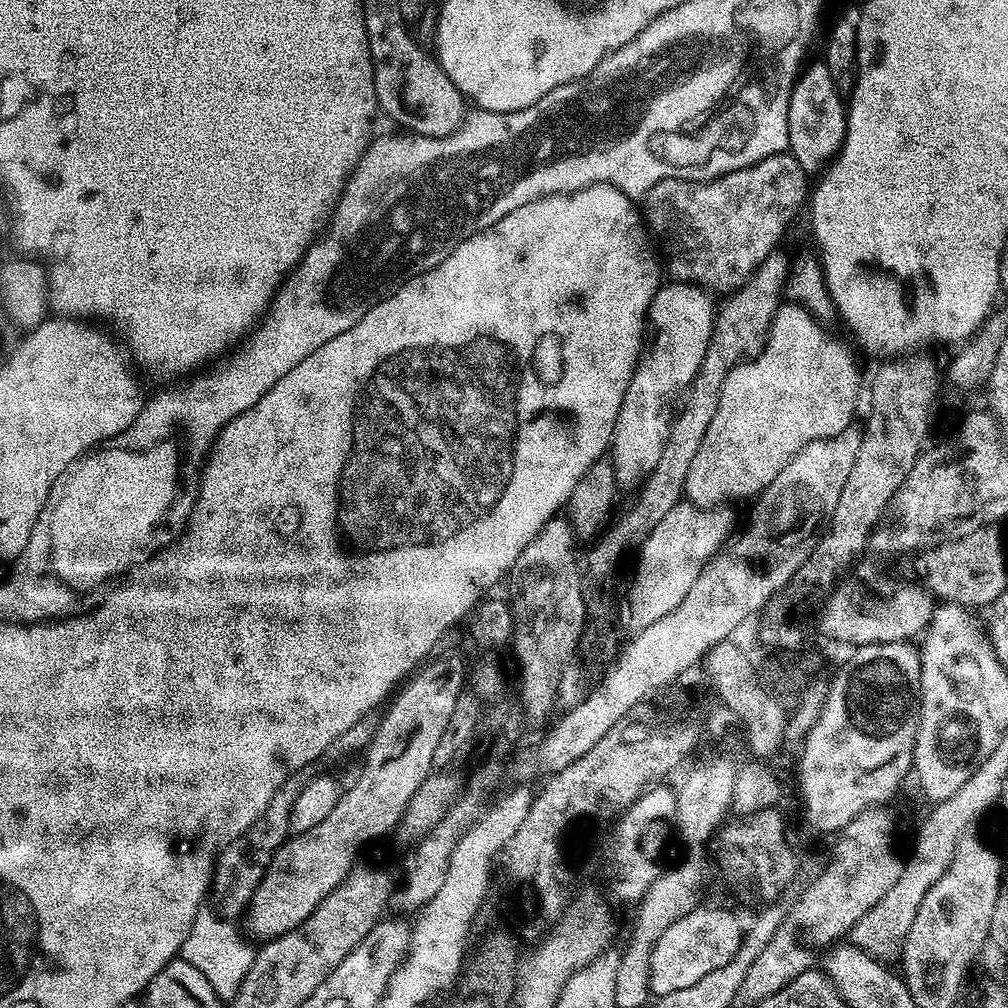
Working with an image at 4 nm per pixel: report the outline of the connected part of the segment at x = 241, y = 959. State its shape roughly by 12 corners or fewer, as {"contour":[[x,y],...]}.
{"contour":[[201,907],[179,959],[202,970],[222,1002],[254,955],[235,923]]}

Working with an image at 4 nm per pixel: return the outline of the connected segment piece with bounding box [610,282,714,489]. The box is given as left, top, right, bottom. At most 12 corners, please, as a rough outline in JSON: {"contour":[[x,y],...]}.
{"contour":[[665,283],[610,445],[616,485],[662,458],[668,399],[706,358],[713,297]]}

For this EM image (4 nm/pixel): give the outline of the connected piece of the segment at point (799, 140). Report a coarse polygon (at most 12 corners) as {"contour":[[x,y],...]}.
{"contour":[[811,64],[788,99],[788,152],[820,174],[848,129],[828,65]]}

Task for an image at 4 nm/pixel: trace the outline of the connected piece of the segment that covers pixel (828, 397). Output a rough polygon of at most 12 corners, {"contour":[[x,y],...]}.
{"contour":[[803,304],[726,382],[684,496],[767,488],[853,423],[852,352]]}

